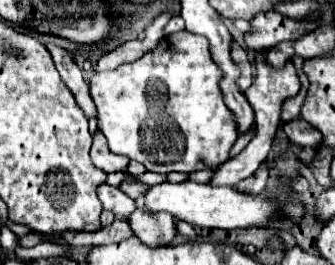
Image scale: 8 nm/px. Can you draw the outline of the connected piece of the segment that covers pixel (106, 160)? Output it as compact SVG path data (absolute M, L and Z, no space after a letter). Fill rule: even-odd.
M96 130L92 138L94 138L94 144L92 144L90 156L92 156L94 166L102 168L104 172L118 172L118 170L126 170L126 166L128 166L126 156L112 154L112 152L108 150L106 138L102 136L102 132L100 132L100 130Z

